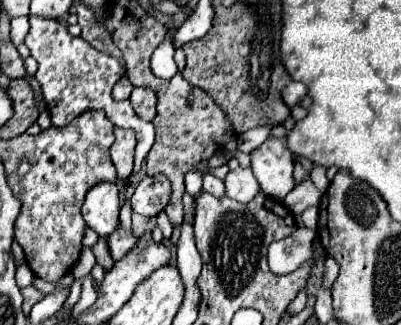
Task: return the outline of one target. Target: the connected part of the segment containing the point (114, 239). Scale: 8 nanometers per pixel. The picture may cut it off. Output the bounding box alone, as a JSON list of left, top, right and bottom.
[108,224,138,260]

